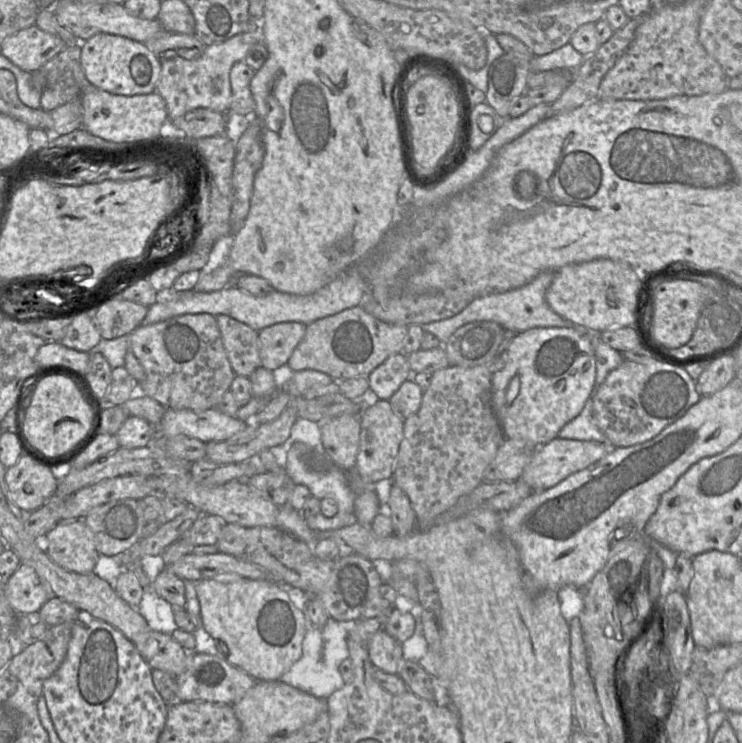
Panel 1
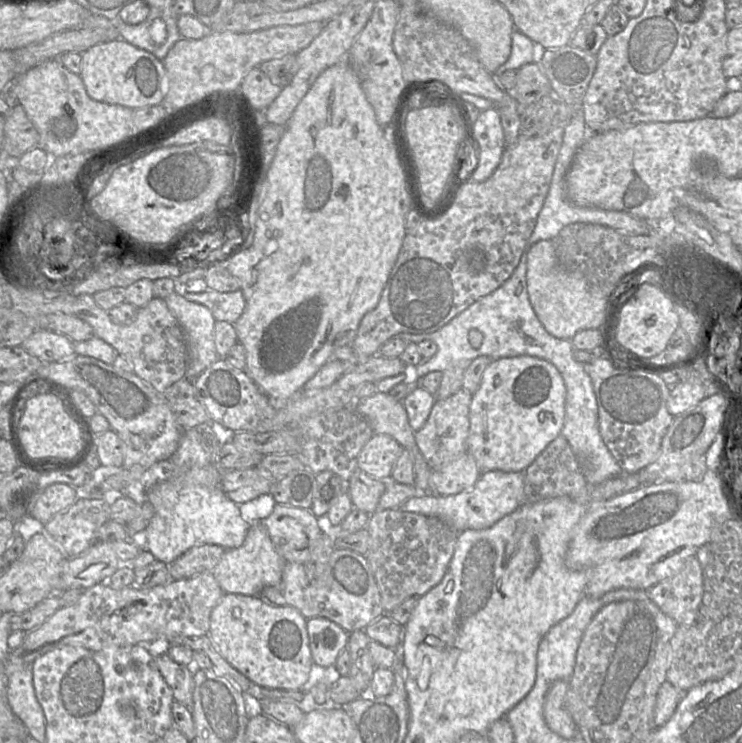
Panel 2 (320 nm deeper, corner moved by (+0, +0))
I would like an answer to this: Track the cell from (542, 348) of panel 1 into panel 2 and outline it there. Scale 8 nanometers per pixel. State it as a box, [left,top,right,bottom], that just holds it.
[467,355,565,473]

